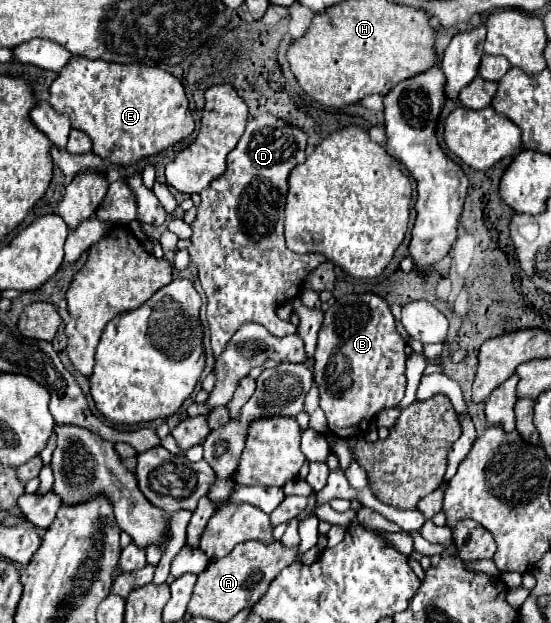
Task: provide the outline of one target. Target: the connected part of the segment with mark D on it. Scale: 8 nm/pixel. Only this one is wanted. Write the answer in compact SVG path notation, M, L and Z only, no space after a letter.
M252 117L238 145L228 153L226 173L218 177L216 183L212 183L206 191L200 193L202 203L198 205L198 215L192 221L194 233L190 237L192 245L188 247L188 253L198 267L198 279L206 293L214 355L220 355L224 351L224 345L230 341L230 337L242 323L260 323L276 337L296 333L296 327L292 323L280 321L276 317L276 309L282 303L294 299L302 291L302 283L310 269L324 261L324 255L296 255L284 245L284 205L288 193L288 175L296 165L304 163L306 139L308 137L302 129L286 123L280 117Z

